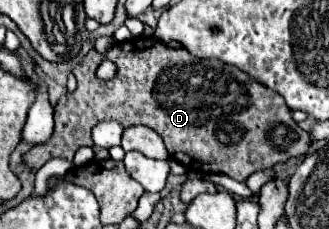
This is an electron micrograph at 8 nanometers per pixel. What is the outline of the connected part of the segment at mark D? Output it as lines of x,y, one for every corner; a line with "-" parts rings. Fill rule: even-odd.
134,37
126,43
116,43
106,55
90,49
88,55
74,67
74,71
78,87
72,95
64,95
58,99
54,107
54,133
50,141
34,145
24,157
24,161
32,169
40,169
46,161
54,157
72,161
78,147
92,147
90,131
100,121
118,121
124,127
146,125
164,139
170,157
174,161
180,161
188,171
200,175
226,173
240,183
244,183
256,171
270,169
278,163
288,161
290,157
306,155
310,147
306,131
298,127
298,123
292,119
292,111
286,107
284,99
276,91
260,85
234,65
226,65
218,59
196,59
186,49
170,49
154,37
-
104,59
110,59
118,67
114,79
110,81
102,81
96,77
96,69

